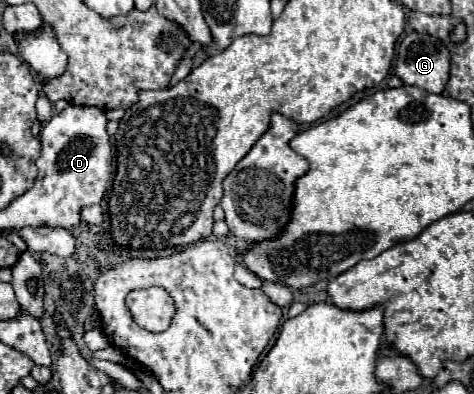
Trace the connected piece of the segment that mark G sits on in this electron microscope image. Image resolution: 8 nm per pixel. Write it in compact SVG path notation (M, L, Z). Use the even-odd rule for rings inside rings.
M411 32L407 34L399 48L397 48L397 64L395 64L395 74L405 82L405 84L413 84L419 86L427 92L433 94L441 94L449 82L449 64L451 64L451 54L447 50L447 46L429 34L419 34L419 32Z

